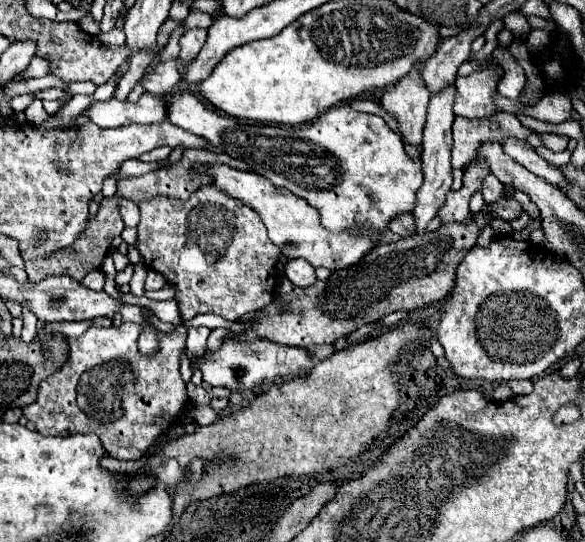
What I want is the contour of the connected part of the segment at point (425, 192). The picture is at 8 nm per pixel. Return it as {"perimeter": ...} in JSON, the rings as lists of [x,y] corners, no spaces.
{"perimeter":[[[449,85],[445,89],[441,89],[441,93],[431,95],[429,101],[429,109],[427,109],[427,123],[423,129],[423,173],[425,173],[425,183],[421,185],[421,189],[417,191],[417,207],[415,207],[415,223],[417,223],[417,231],[423,231],[427,227],[427,223],[437,215],[439,207],[445,201],[447,191],[451,189],[451,125],[455,121],[455,113],[453,113],[453,99],[455,99],[455,87]]]}

